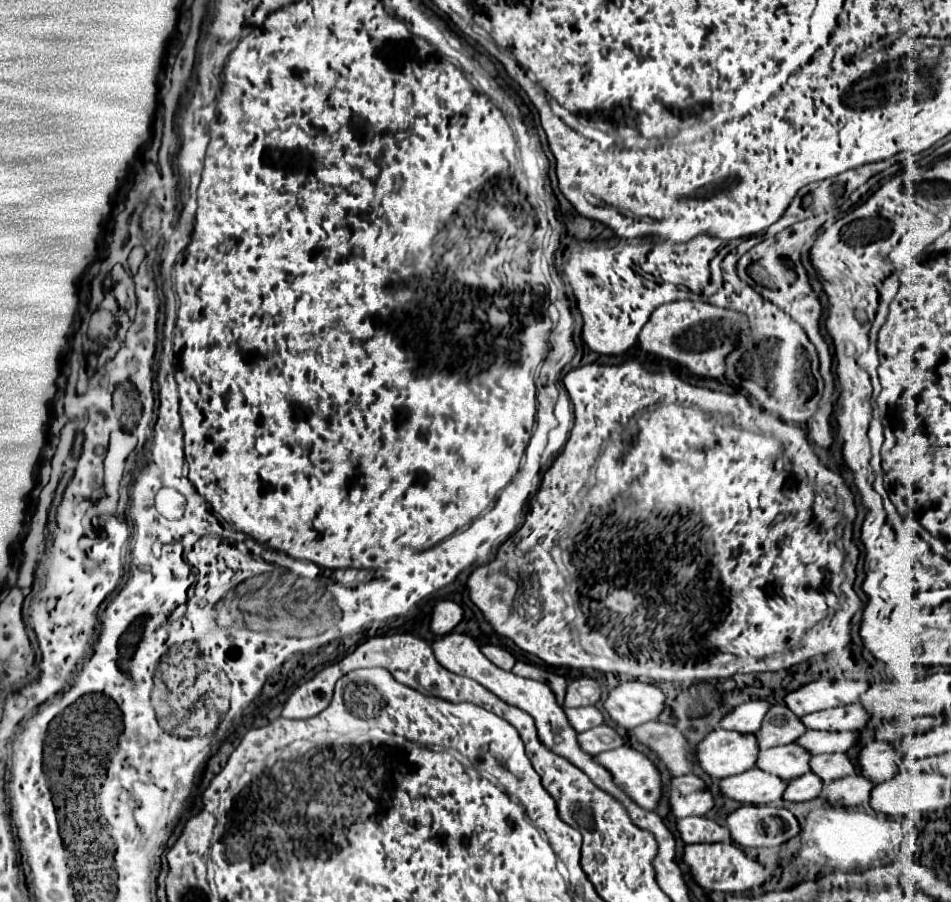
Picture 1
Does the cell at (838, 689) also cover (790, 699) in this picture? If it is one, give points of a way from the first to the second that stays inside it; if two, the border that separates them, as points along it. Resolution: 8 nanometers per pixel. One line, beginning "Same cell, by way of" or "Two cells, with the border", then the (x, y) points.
Same cell, by way of (804, 695)

